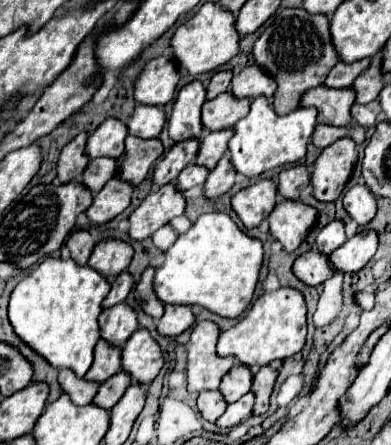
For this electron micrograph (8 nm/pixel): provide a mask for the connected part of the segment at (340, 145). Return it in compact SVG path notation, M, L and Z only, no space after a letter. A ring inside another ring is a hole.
M343 137L323 149L319 159L313 163L311 173L313 195L319 201L335 201L341 195L357 163L357 155L357 145L349 137Z

